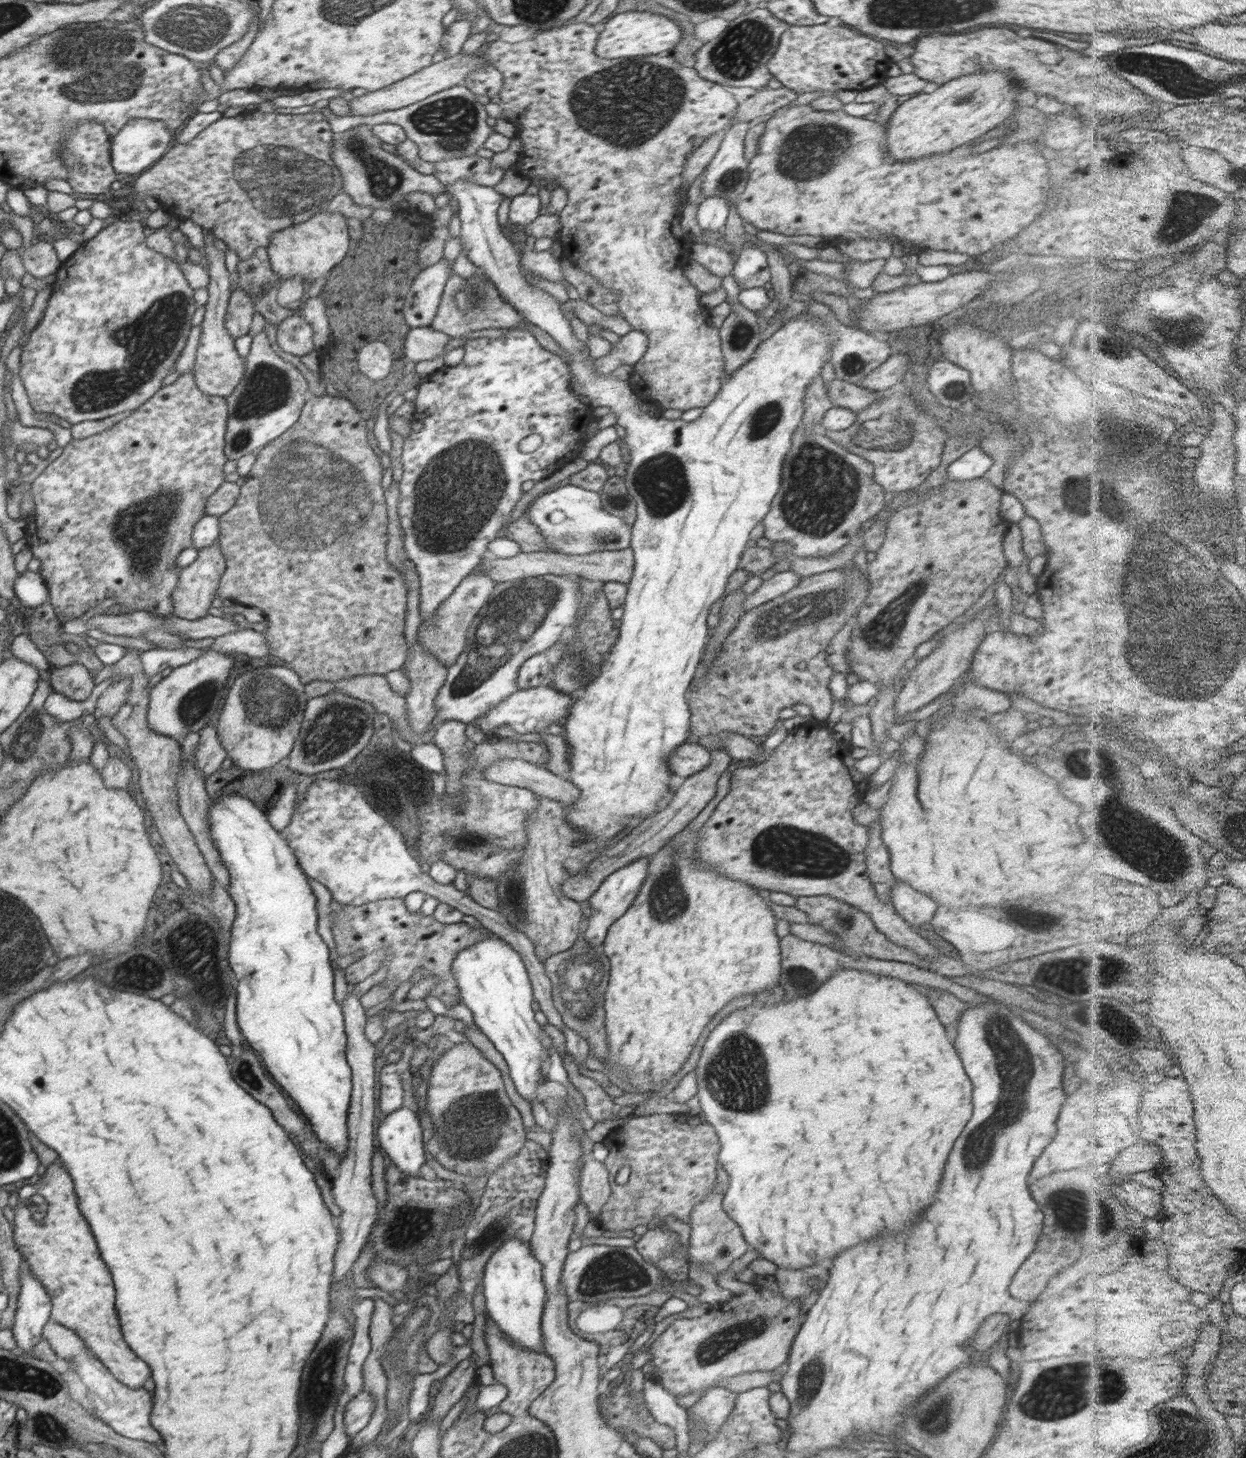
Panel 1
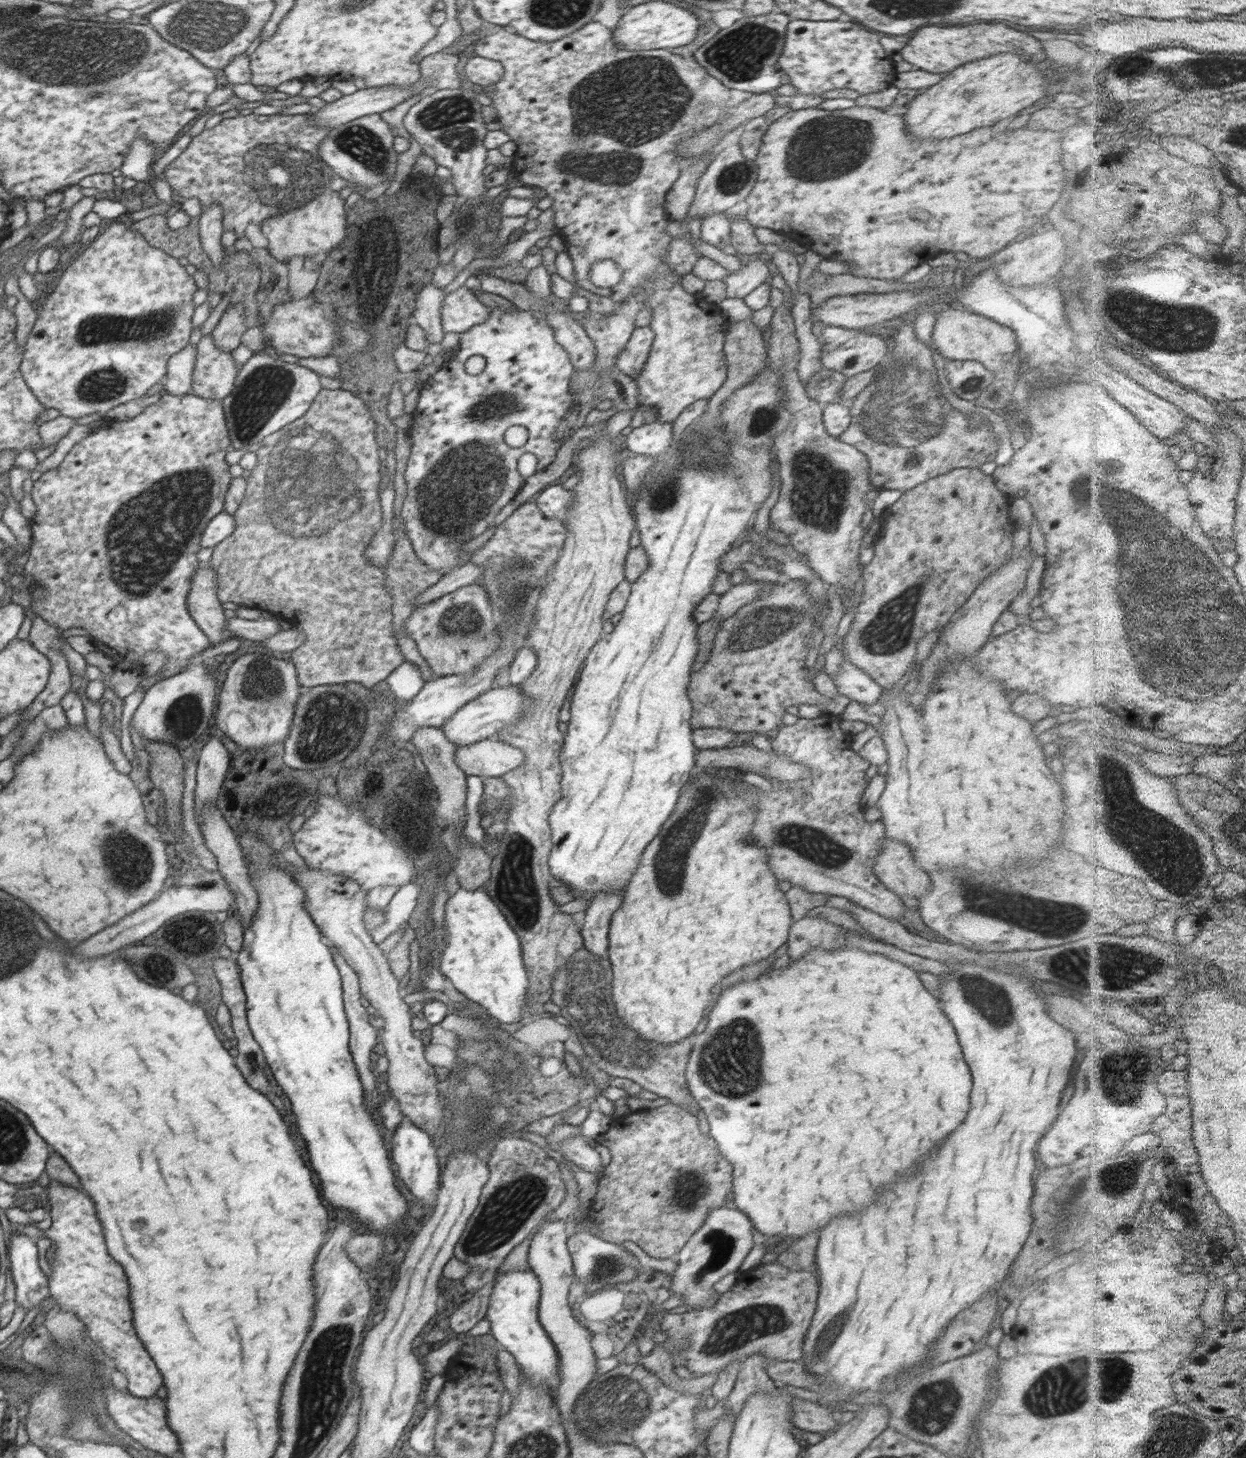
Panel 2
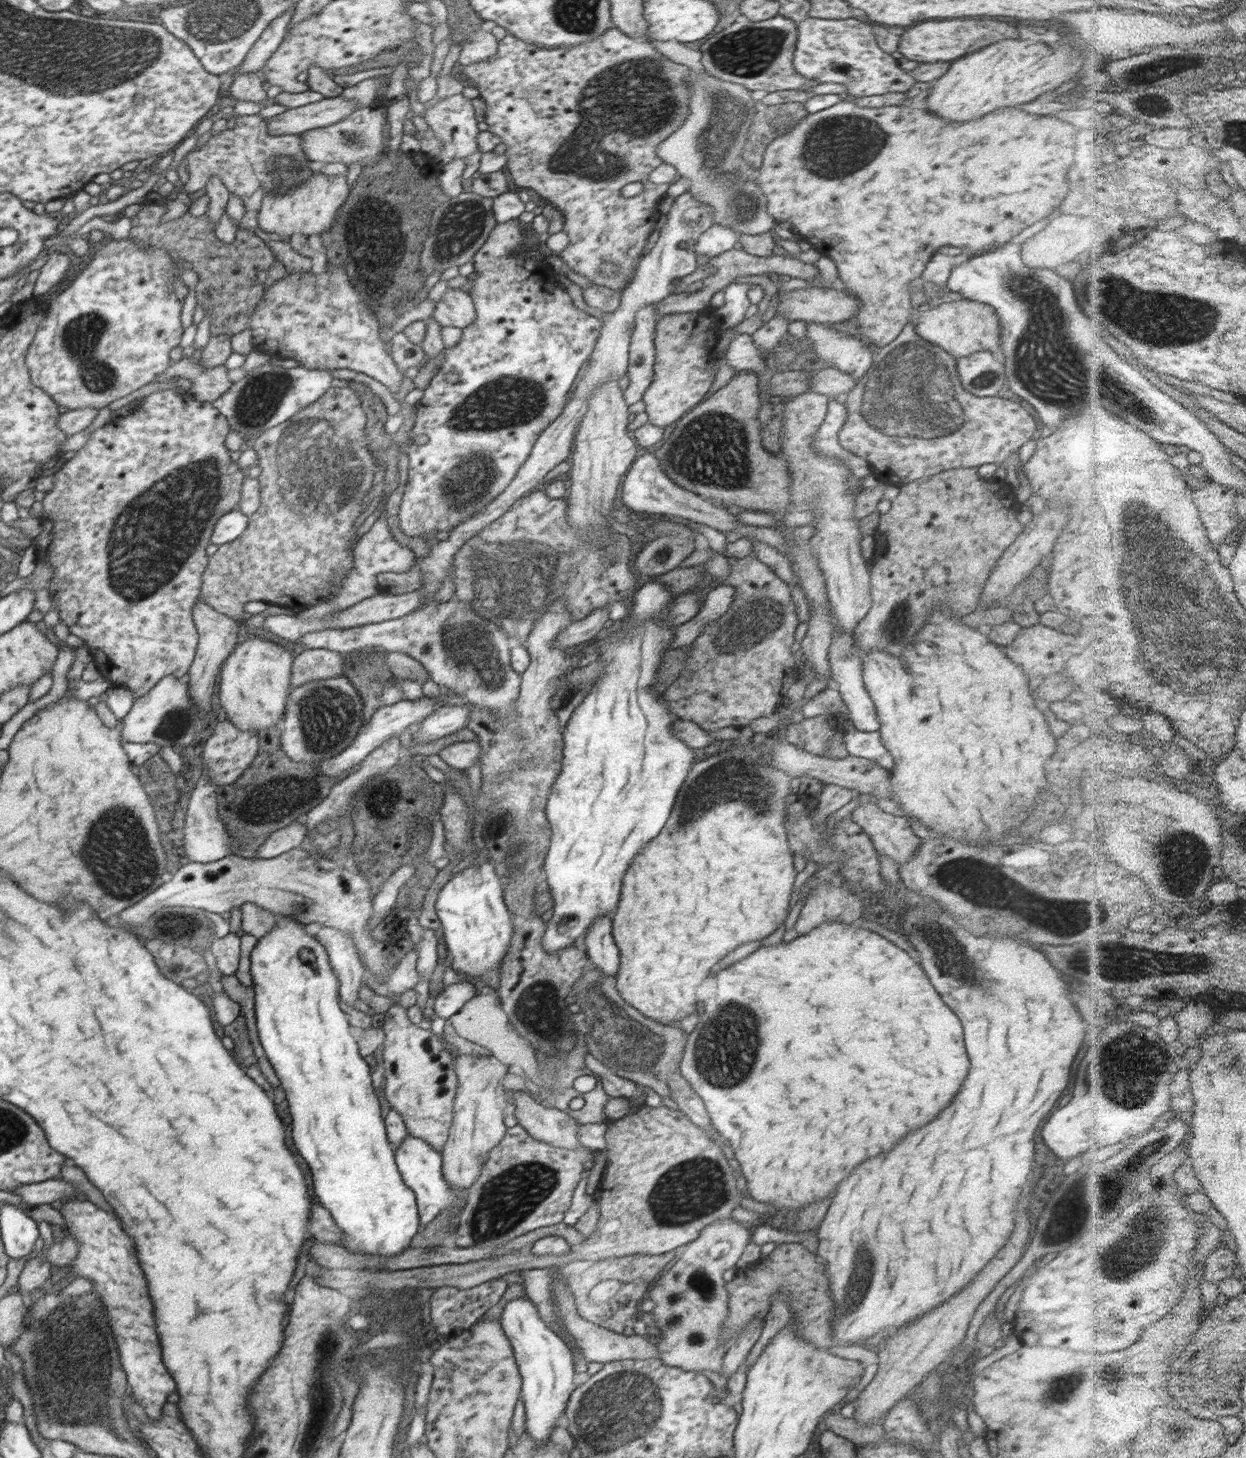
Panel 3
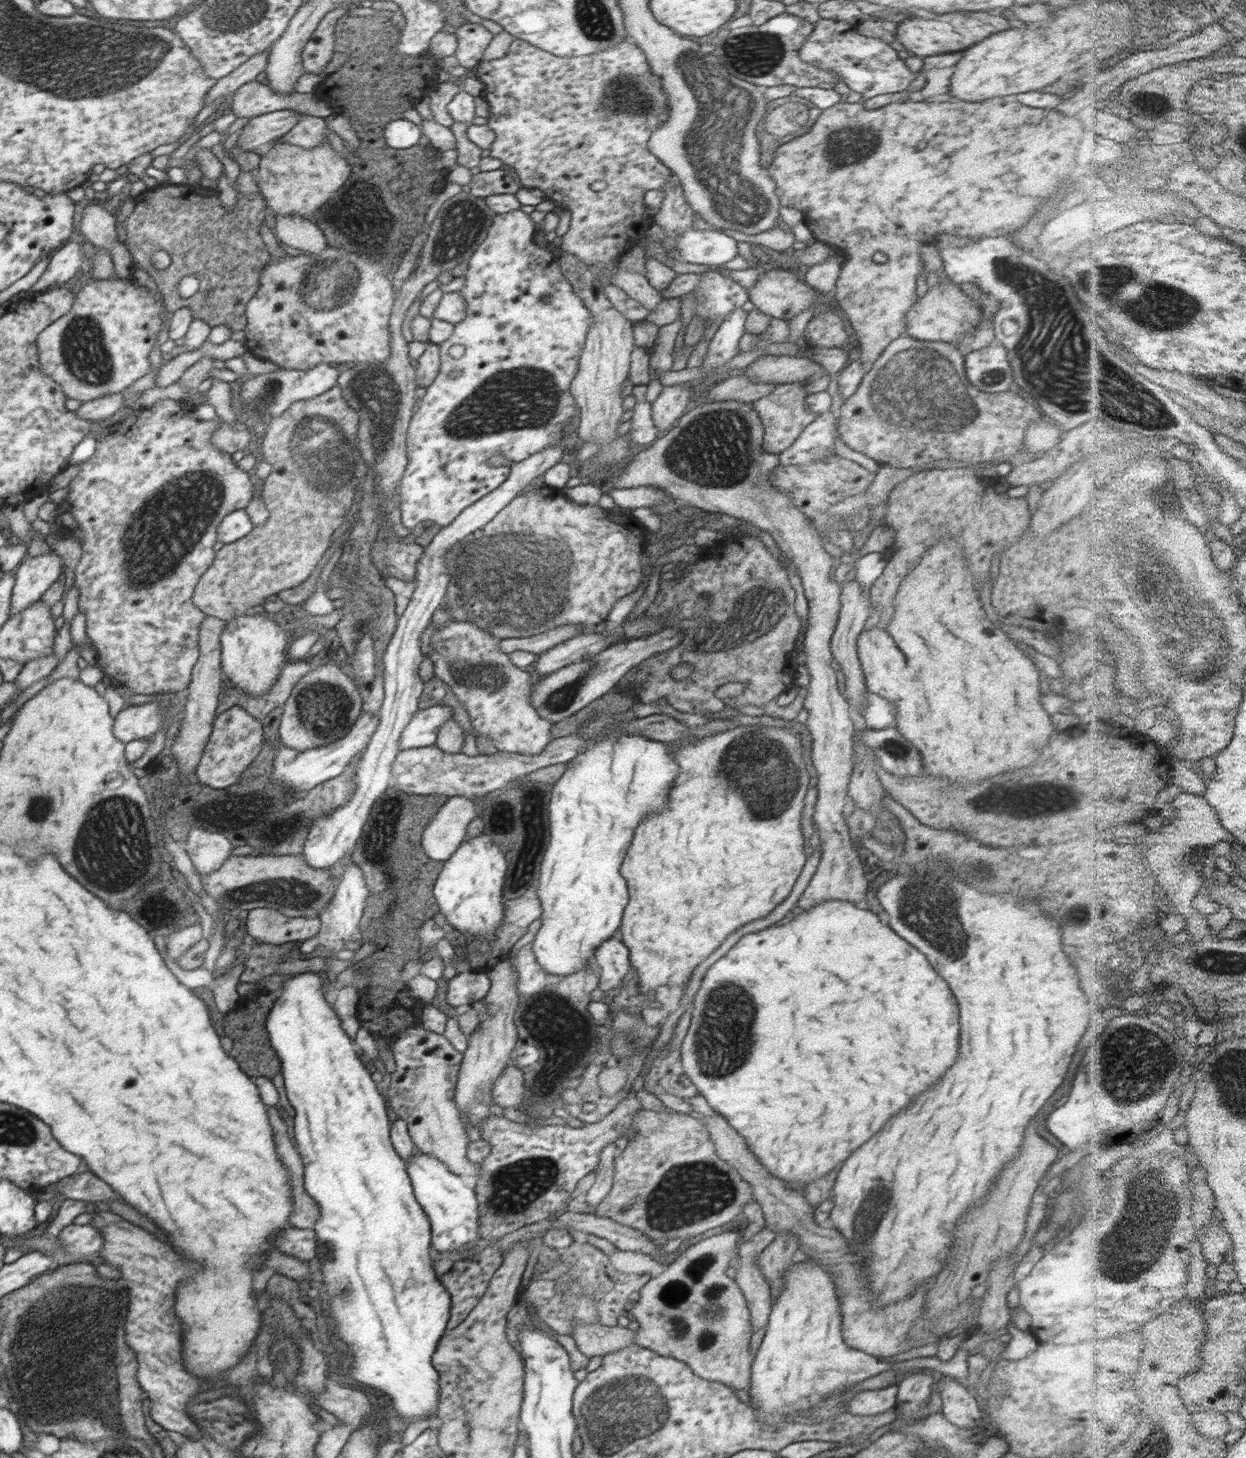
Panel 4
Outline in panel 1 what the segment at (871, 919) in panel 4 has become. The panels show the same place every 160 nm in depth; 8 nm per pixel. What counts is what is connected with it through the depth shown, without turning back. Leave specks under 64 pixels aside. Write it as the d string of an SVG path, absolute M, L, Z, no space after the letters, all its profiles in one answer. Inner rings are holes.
M856 969L833 972L816 992L794 1002L754 1002L748 1010L732 1012L724 1022L720 1022L706 1038L702 1056L694 1070L698 1080L696 1096L704 1119L713 1126L721 1146L718 1162L729 1176L729 1186L723 1195L724 1211L741 1228L750 1248L754 1248L761 1258L774 1262L777 1268L799 1270L806 1266L824 1265L844 1248L890 1230L904 1230L910 1222L914 1222L912 1216L920 1216L924 1208L932 1204L944 1174L946 1158L972 1116L972 1084L964 1074L956 1052L946 1037L945 1026L935 1008L922 992L895 976L881 976Z

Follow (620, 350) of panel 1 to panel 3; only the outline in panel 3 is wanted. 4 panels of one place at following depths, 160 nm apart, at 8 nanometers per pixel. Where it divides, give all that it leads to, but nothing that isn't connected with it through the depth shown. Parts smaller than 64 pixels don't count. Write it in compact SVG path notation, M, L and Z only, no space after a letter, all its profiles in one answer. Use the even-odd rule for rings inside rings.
M654 304L641 308L635 316L635 327L631 337L629 346L629 363L627 368L627 376L629 384L623 392L624 401L628 407L642 400L644 391L652 384L654 376L655 363L655 326L659 316L654 312Z

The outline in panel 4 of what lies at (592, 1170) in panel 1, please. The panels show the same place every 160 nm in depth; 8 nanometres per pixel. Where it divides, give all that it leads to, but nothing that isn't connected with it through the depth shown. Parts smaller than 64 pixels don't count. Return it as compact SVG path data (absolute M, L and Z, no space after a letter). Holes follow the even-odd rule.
M513 1062L502 1070L502 1075L492 1089L493 1103L500 1107L510 1107L516 1110L522 1107L524 1099L524 1078L518 1066Z

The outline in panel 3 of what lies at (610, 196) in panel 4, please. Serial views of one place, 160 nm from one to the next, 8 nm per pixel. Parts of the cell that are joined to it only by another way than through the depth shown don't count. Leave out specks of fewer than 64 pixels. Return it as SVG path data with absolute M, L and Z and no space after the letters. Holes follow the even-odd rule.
M612 27L595 39L587 40L585 43L572 47L553 49L542 48L538 45L524 42L522 39L509 33L502 40L499 40L495 56L482 60L478 64L466 66L463 73L477 84L479 96L484 98L486 103L486 120L484 122L489 127L488 131L492 132L501 140L502 144L506 145L504 156L506 156L508 176L512 176L512 180L520 188L536 191L563 214L563 230L569 236L569 241L568 247L558 256L576 274L589 278L593 285L606 285L611 287L611 290L616 291L624 290L627 278L633 274L632 269L636 267L638 259L643 257L644 248L648 244L648 237L657 228L660 215L657 204L662 197L667 196L670 185L679 179L679 177L676 177L668 184L653 184L650 182L649 175L651 172L663 163L656 154L656 147L660 145L660 142L667 140L672 133L676 132L676 129L680 129L680 124L684 122L684 114L688 114L688 102L691 96L691 85L688 84L688 79L691 78L692 74L699 74L699 72L693 71L687 65L678 64L668 59L668 57L656 50L651 42L633 39L616 27ZM633 182L642 183L644 190L638 196L624 198L621 194L622 188ZM604 264L616 264L620 270L614 272L611 276L605 276L599 270Z

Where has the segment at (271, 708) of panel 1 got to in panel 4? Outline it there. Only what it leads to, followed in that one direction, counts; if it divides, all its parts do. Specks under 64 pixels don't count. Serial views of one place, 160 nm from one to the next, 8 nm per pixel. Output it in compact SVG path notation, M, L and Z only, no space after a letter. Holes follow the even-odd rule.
M252 611L244 615L234 615L224 625L221 642L222 671L232 686L244 690L246 696L262 696L268 692L281 675L290 660L285 652L288 636L278 624L279 618Z

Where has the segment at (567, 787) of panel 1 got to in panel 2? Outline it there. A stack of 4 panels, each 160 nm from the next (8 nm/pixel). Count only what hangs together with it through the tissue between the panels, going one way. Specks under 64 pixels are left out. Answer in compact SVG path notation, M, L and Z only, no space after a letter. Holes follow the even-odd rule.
M484 739L455 751L455 763L467 776L500 777L523 765L525 754L495 739Z

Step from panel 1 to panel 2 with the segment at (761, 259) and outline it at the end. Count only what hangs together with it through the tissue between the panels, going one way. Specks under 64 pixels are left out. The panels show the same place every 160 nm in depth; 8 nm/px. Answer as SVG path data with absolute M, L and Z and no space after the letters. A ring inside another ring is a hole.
M745 258L745 265L742 270L728 274L725 278L725 285L728 298L744 298L755 288L766 282L770 270L764 260L760 258Z

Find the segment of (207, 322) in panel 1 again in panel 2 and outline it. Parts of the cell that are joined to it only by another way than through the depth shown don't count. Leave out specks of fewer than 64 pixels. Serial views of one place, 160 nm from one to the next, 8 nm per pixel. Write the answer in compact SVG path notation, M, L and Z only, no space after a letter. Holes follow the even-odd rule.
M215 202L202 211L199 220L199 237L202 249L214 264L214 267L222 265L224 257L223 246L220 237L223 232L223 210ZM210 333L202 336L196 347L191 392L204 399L229 397L239 373L234 357L218 348Z

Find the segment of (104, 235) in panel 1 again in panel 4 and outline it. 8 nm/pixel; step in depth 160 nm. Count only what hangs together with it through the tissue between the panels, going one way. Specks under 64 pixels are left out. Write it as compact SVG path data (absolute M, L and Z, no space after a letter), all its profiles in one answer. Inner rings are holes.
M128 278L94 279L82 284L75 293L71 311L49 324L37 340L41 371L57 382L67 399L86 402L106 395L125 392L138 378L146 376L152 370L150 352L158 340L158 334L165 322L165 314L170 321L170 312L163 299L159 299L147 287Z

